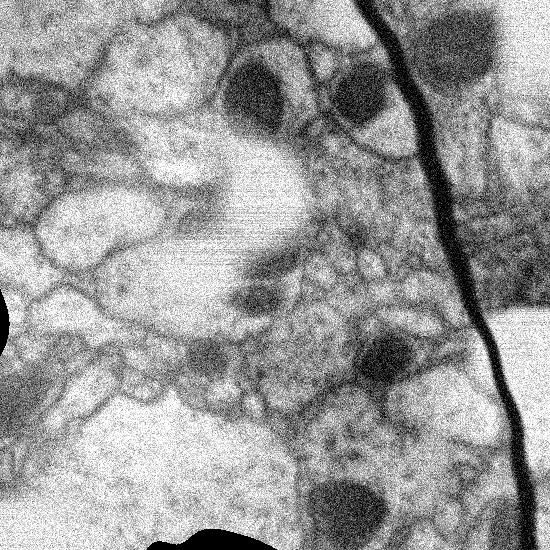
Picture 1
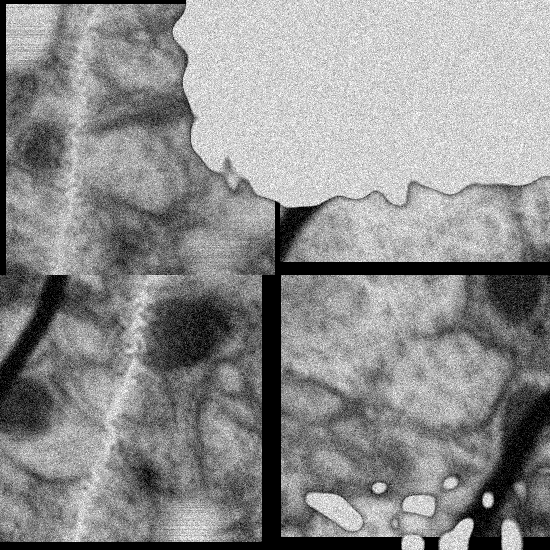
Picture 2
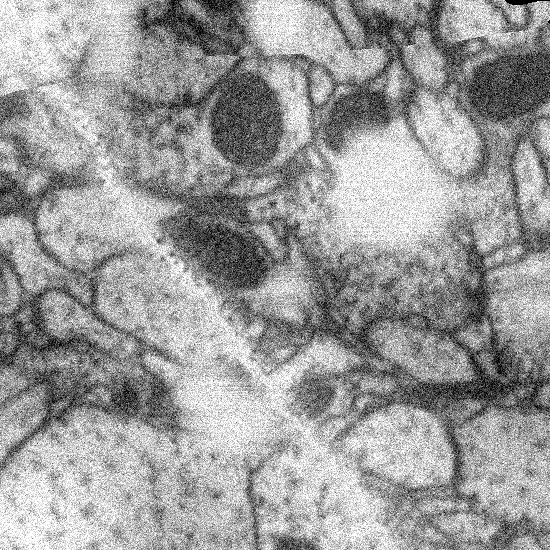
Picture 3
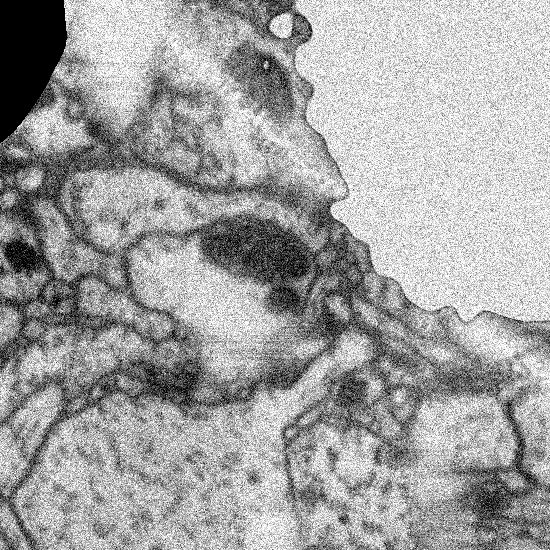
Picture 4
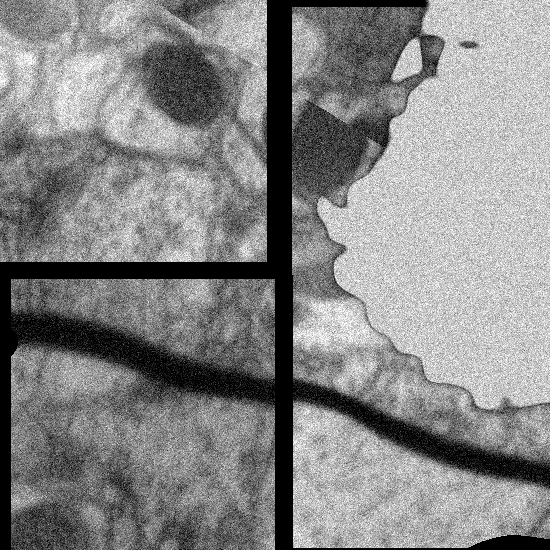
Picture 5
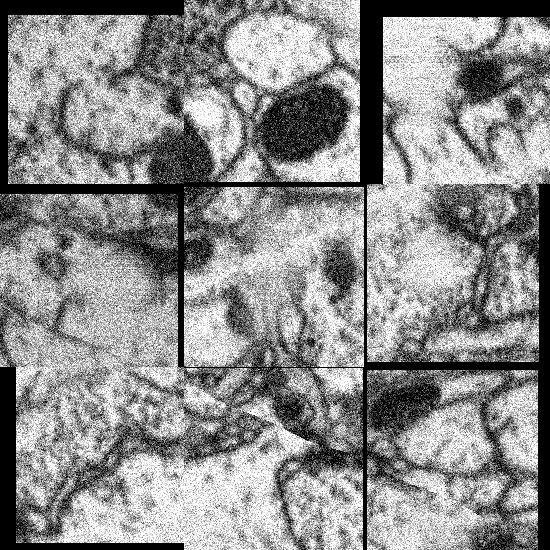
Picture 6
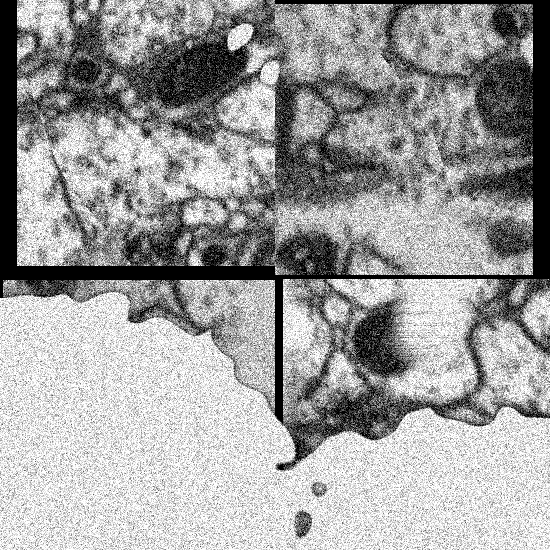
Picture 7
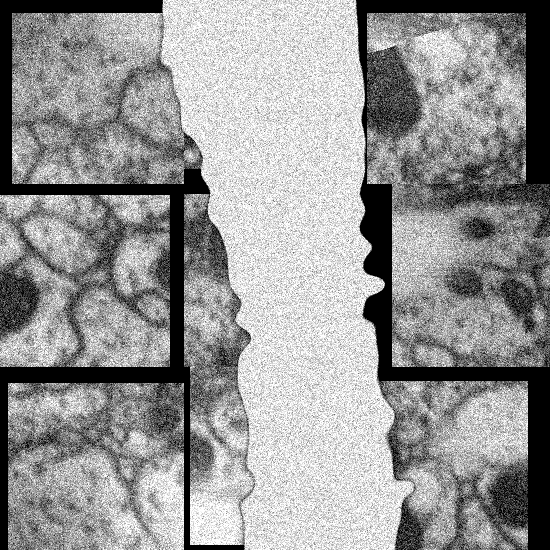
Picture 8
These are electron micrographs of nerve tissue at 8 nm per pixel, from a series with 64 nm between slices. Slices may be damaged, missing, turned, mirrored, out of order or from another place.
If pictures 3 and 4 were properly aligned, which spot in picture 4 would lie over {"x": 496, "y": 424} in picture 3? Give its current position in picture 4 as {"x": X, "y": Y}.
{"x": 542, "y": 402}

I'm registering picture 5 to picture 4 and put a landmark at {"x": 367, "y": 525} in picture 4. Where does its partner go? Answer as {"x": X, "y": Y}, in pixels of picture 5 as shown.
{"x": 191, "y": 485}

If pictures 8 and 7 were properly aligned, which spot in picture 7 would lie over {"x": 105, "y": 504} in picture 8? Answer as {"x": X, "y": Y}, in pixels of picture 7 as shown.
{"x": 39, "y": 193}

